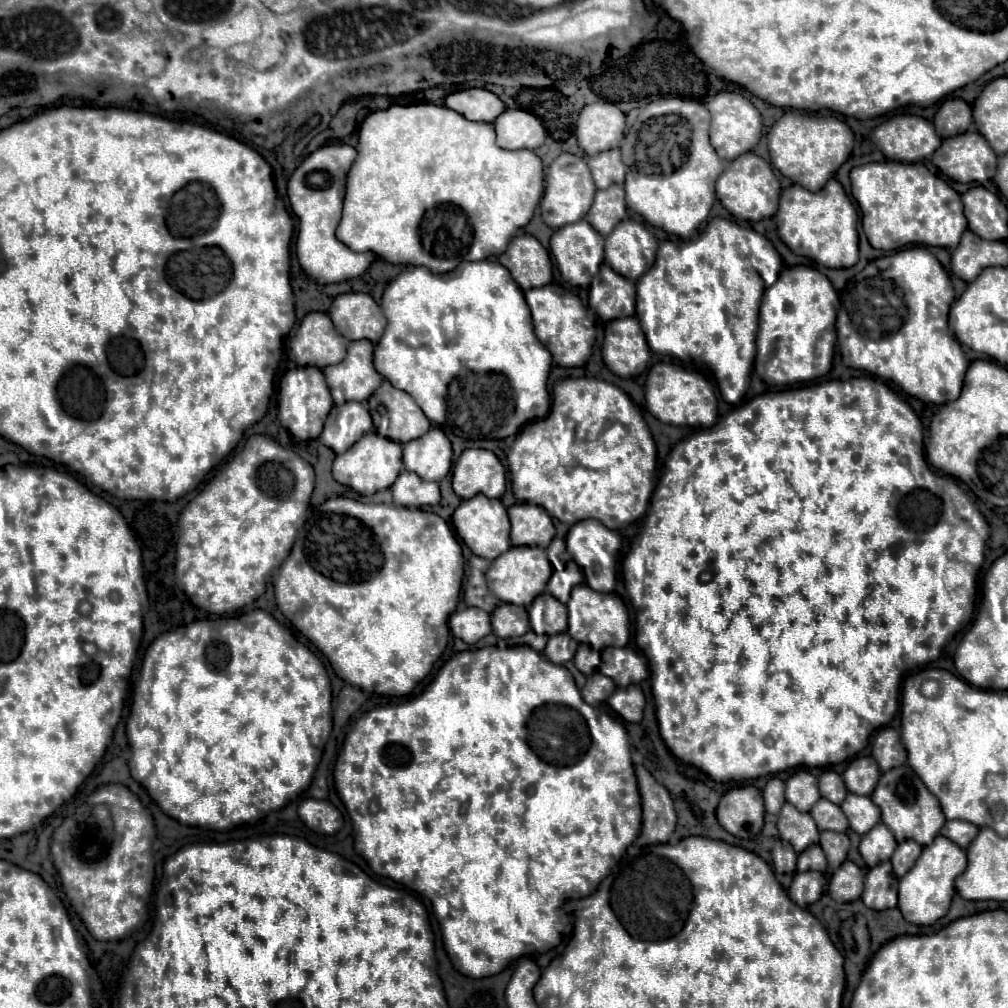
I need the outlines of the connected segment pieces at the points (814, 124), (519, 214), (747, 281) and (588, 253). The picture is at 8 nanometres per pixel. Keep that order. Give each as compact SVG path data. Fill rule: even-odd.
M786 112L767 133L772 164L792 182L806 190L820 190L836 170L848 160L854 148L854 134L846 122L836 116L818 116L806 112Z
M416 104L416 106L390 106L388 110L378 110L370 114L362 128L360 128L360 142L358 142L358 158L348 172L346 180L346 196L344 196L344 212L342 220L338 224L336 236L340 242L344 242L352 252L374 252L376 256L392 262L392 264L414 264L414 266L426 266L432 272L450 272L454 270L462 260L486 260L500 256L510 238L516 234L518 228L526 226L534 214L534 208L538 206L544 192L544 172L542 162L532 150L504 150L496 146L496 132L492 130L492 124L486 122L468 122L462 114L456 114L454 110L448 110L446 106L438 104Z
M712 218L700 238L688 242L664 240L660 244L654 266L636 282L636 318L640 320L646 340L656 354L672 356L676 360L694 362L708 368L722 398L730 404L736 404L750 386L750 370L756 356L758 308L764 292L764 282L766 286L772 286L778 280L780 270L782 258L768 238L752 230L748 248L744 230L736 222L726 218ZM764 250L772 250L772 254L768 254L768 258L772 258L772 274L764 274L764 278L760 278L760 254L764 254Z
M580 220L556 230L554 236L550 238L550 250L558 262L558 270L562 278L570 286L588 288L592 278L598 274L598 266L604 260L604 236L596 234L596 230L592 230L592 226L588 226L586 220Z

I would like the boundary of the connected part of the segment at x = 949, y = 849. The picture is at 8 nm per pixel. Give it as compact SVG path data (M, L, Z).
M938 836L932 846L926 846L914 868L899 879L897 906L904 918L916 926L930 926L940 920L950 908L954 896L954 880L964 872L964 866L966 852L960 850L954 842L948 842L948 838Z

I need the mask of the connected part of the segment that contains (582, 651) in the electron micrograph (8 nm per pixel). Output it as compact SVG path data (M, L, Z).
M580 644L578 652L574 656L574 664L582 674L590 676L592 672L596 672L596 668L600 664L600 654L596 650L592 650L588 644Z

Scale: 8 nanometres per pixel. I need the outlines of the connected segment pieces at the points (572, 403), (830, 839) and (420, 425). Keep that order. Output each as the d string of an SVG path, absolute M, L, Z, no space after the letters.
M566 378L554 386L550 414L520 430L507 455L507 467L512 490L518 500L542 506L552 518L564 524L596 518L610 530L620 530L622 526L638 520L648 508L654 490L656 444L642 412L624 390L596 378Z
M820 832L820 846L828 858L828 866L832 870L838 870L840 864L846 860L850 840L846 834L838 832Z
M386 380L368 400L368 408L376 432L400 444L424 436L432 426L412 396L394 388Z

